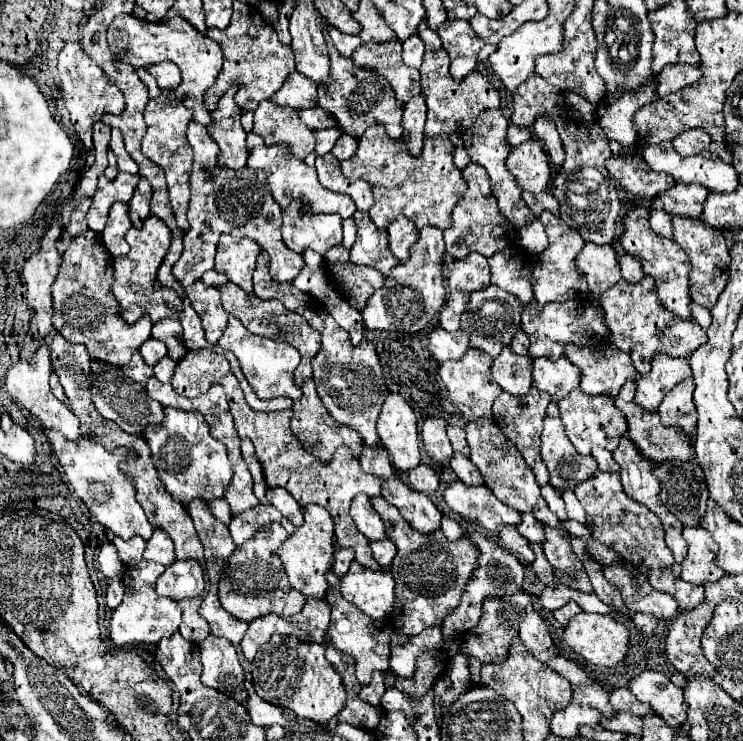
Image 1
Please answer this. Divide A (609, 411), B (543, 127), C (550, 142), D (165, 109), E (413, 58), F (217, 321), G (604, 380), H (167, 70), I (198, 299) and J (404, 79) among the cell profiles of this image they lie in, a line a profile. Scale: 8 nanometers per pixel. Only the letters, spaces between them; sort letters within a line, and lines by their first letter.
A
B C
D
E
F I
G
H
J

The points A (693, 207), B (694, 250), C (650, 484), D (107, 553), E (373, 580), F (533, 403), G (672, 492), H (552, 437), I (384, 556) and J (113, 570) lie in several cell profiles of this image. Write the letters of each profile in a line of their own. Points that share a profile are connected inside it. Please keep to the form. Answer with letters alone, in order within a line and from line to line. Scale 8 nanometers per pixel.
A
B
C
D J
E
F
G
H
I

